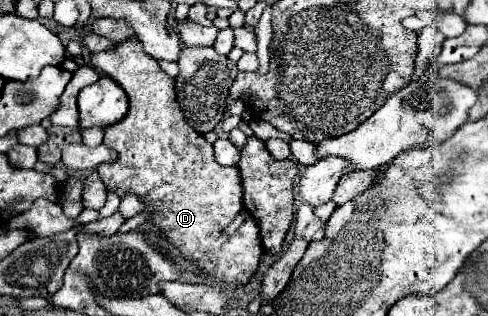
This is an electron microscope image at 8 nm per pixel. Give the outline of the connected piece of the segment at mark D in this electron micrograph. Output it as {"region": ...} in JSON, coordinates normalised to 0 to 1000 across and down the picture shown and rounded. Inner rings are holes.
{"region":[[[266,117],[266,123],[254,123],[254,130],[246,130],[246,136],[238,136],[230,155],[221,155],[221,161],[205,161],[205,168],[189,168],[184,174],[184,206],[197,218],[197,225],[205,225],[205,231],[213,231],[213,237],[221,237],[225,250],[234,250],[254,288],[258,288],[258,301],[262,301],[262,326],[266,326],[266,339],[262,339],[262,358],[254,364],[254,377],[246,377],[242,389],[234,389],[234,396],[225,396],[225,402],[217,402],[213,408],[213,453],[221,459],[221,465],[234,465],[234,478],[242,484],[242,503],[234,509],[234,516],[209,516],[197,541],[201,541],[201,554],[213,566],[213,579],[221,585],[221,598],[225,604],[238,604],[242,617],[279,617],[279,623],[287,623],[287,630],[295,630],[299,636],[299,661],[316,661],[320,674],[311,680],[311,712],[332,737],[332,744],[340,744],[344,750],[344,763],[381,813],[381,820],[398,820],[398,826],[406,826],[406,839],[410,839],[410,851],[418,858],[418,864],[426,864],[426,870],[434,870],[434,877],[443,877],[447,889],[467,889],[467,896],[480,896],[484,908],[496,908],[500,896],[508,896],[508,883],[512,883],[512,870],[525,858],[525,845],[529,845],[529,826],[533,826],[533,807],[537,807],[537,769],[533,769],[533,737],[529,737],[529,712],[525,712],[525,699],[520,693],[508,693],[508,699],[500,699],[496,712],[492,712],[492,725],[475,744],[475,750],[463,750],[455,731],[459,731],[459,718],[463,712],[471,712],[480,693],[484,693],[484,680],[496,668],[496,579],[492,579],[492,554],[488,554],[488,528],[451,528],[447,516],[443,516],[443,503],[439,503],[439,478],[434,478],[434,459],[426,459],[422,453],[422,440],[414,434],[414,427],[406,427],[381,383],[377,383],[377,364],[373,364],[373,345],[365,339],[365,320],[361,320],[361,263],[357,263],[357,250],[344,237],[344,231],[332,231],[332,218],[328,218],[328,206],[324,206],[324,193],[316,193],[316,187],[307,187],[307,174],[299,174],[299,161],[291,155],[291,136],[283,136],[283,123],[279,117]]]}

